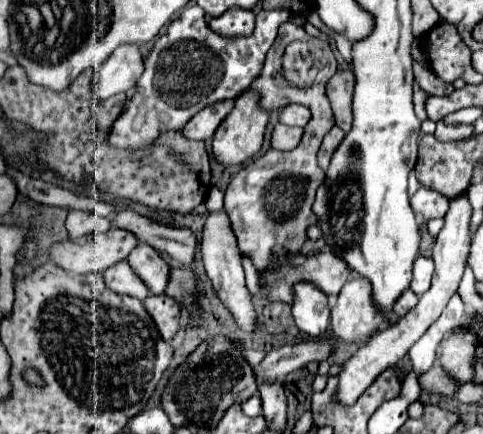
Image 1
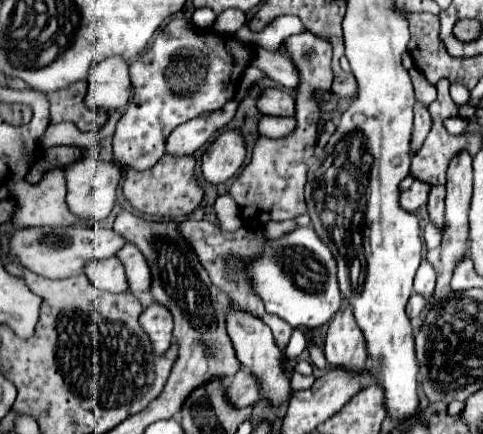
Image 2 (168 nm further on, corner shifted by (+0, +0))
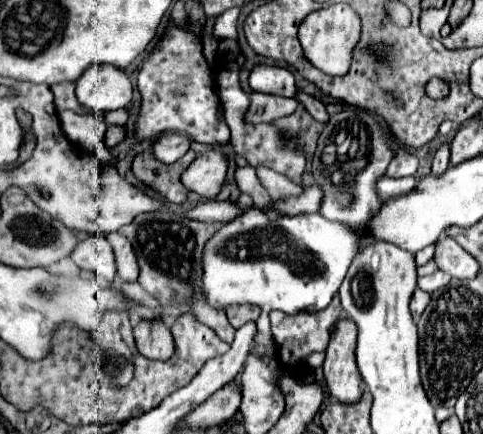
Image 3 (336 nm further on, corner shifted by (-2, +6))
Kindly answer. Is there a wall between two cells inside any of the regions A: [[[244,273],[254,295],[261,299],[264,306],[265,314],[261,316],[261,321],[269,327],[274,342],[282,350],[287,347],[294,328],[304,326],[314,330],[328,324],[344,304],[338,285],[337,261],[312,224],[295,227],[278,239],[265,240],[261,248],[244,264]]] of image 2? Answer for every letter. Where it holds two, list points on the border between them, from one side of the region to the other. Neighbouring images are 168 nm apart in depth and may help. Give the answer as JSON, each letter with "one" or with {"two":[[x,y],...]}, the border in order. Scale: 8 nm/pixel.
{"A":{"two":[[265,313],[275,314],[293,328]]}}

